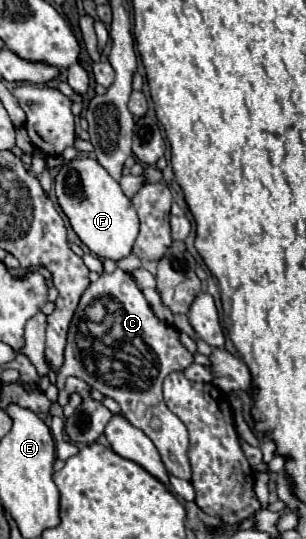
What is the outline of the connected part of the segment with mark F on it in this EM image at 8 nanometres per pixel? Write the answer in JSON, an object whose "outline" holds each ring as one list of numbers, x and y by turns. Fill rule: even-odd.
{"outline":[[86,157,64,163,56,175,56,197,74,233,96,257,120,261,132,253,132,245,138,235,134,205,122,193,118,181,114,181,96,159]]}

